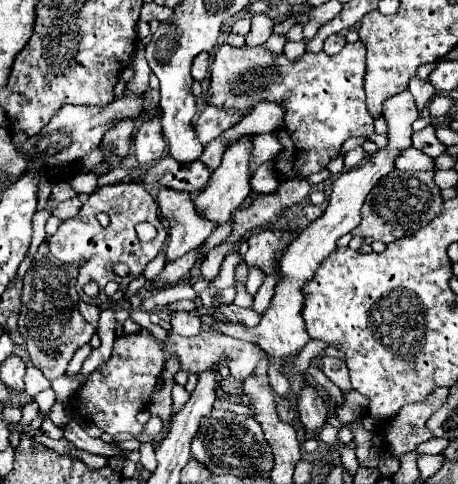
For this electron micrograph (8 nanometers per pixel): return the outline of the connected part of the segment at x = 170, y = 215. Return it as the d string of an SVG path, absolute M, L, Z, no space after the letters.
M161 186L157 192L157 204L161 208L163 218L171 226L167 260L175 260L187 254L189 250L197 248L215 230L215 224L197 216L195 206L191 202L191 194L187 192Z

